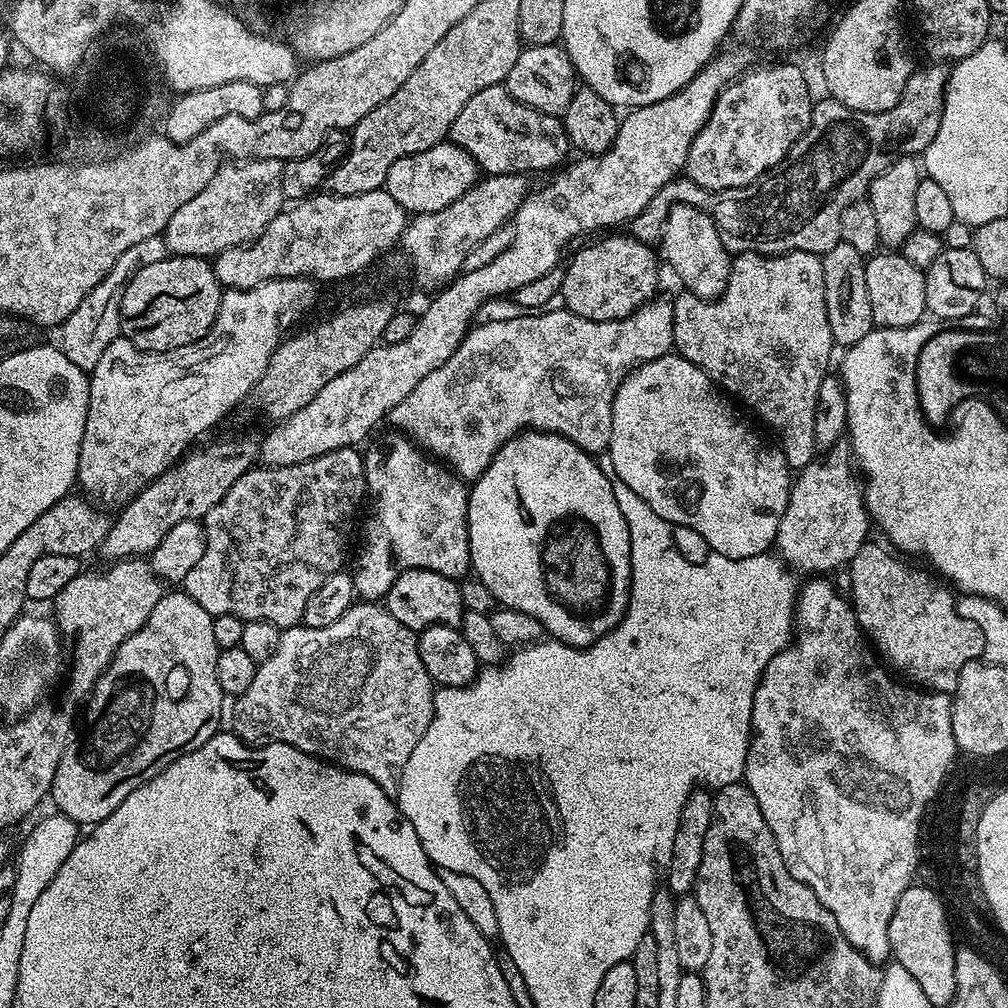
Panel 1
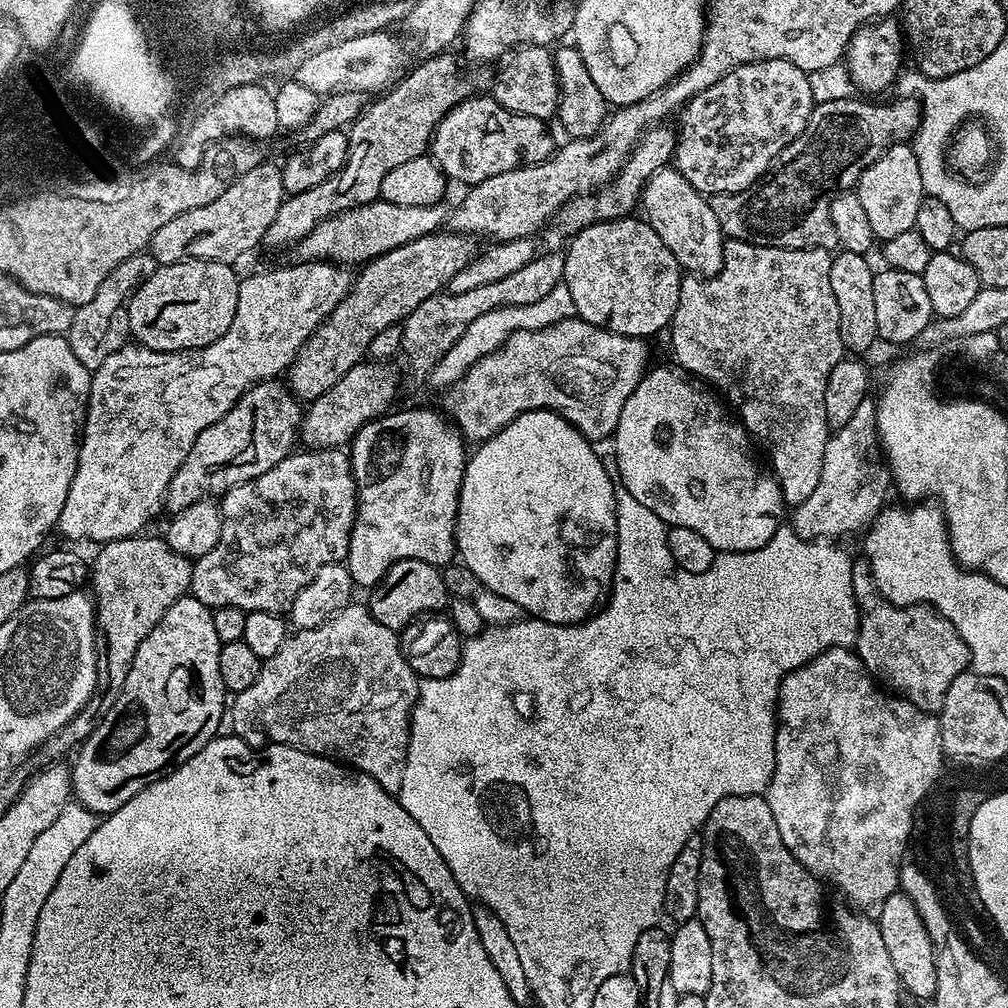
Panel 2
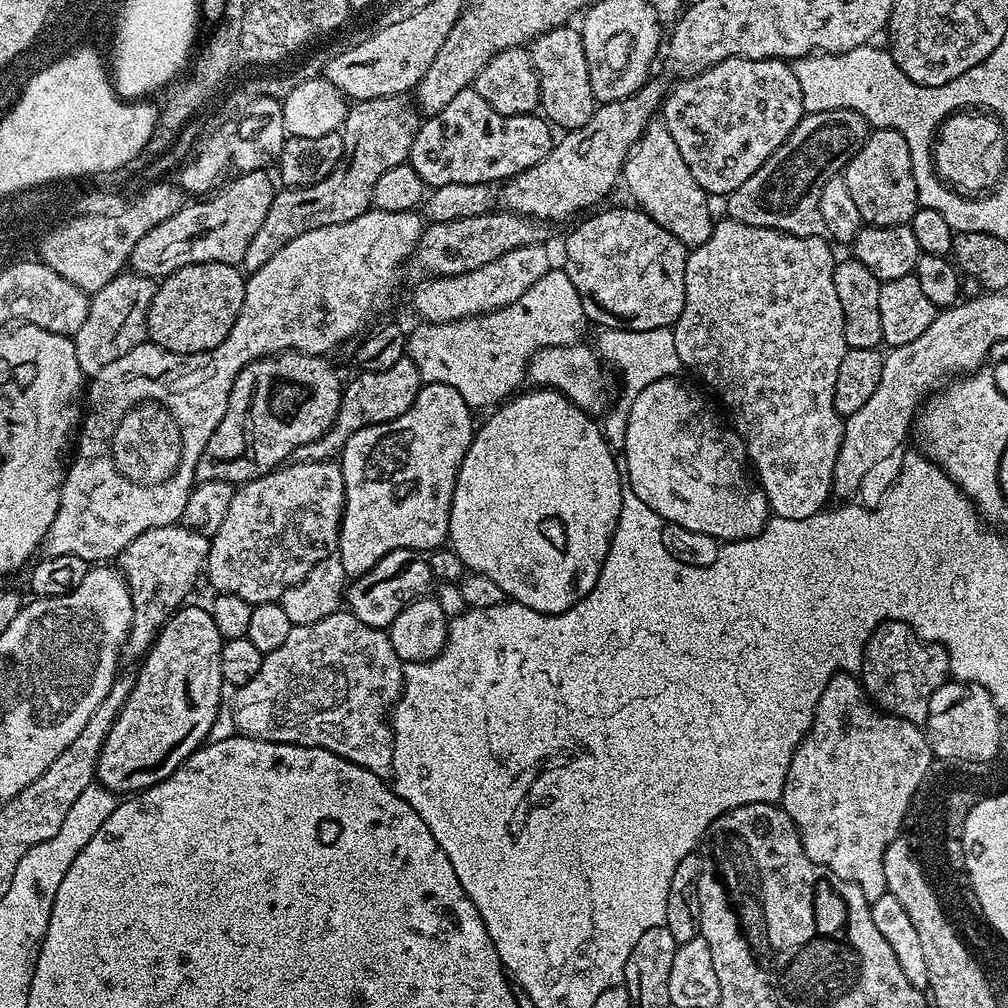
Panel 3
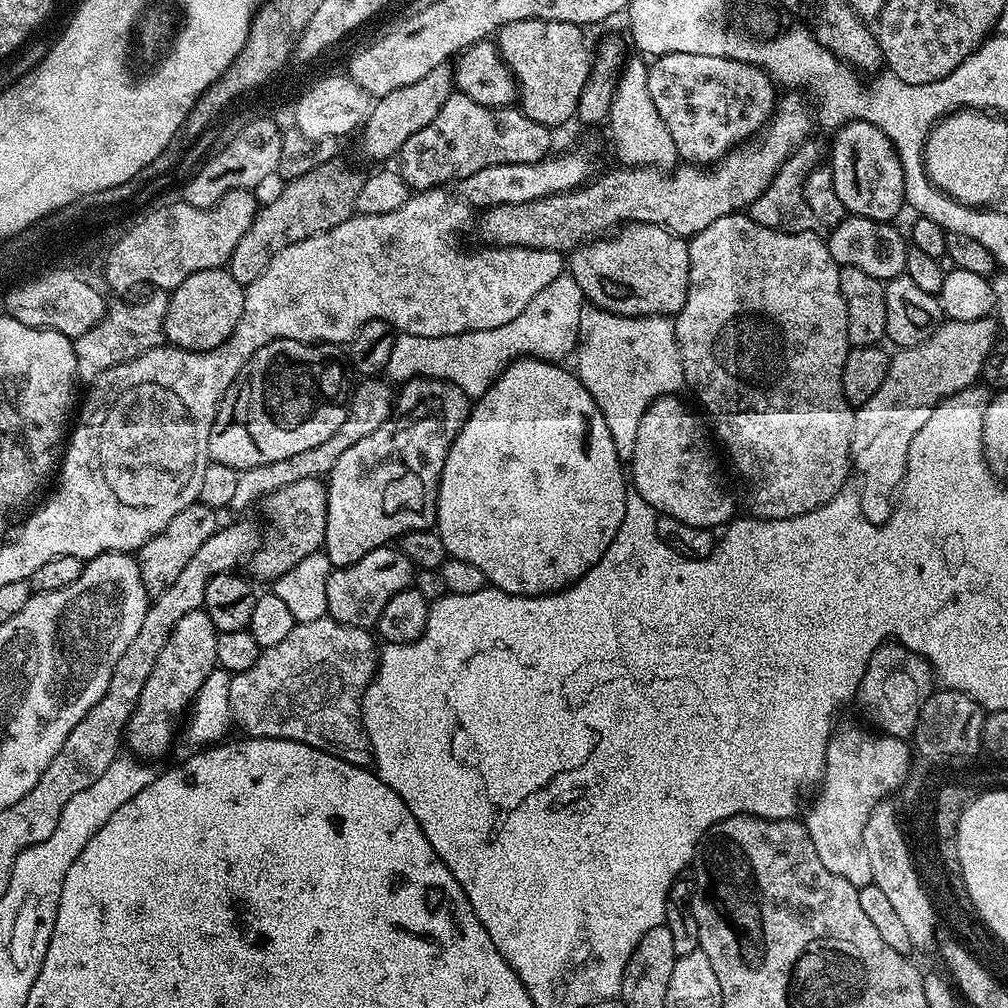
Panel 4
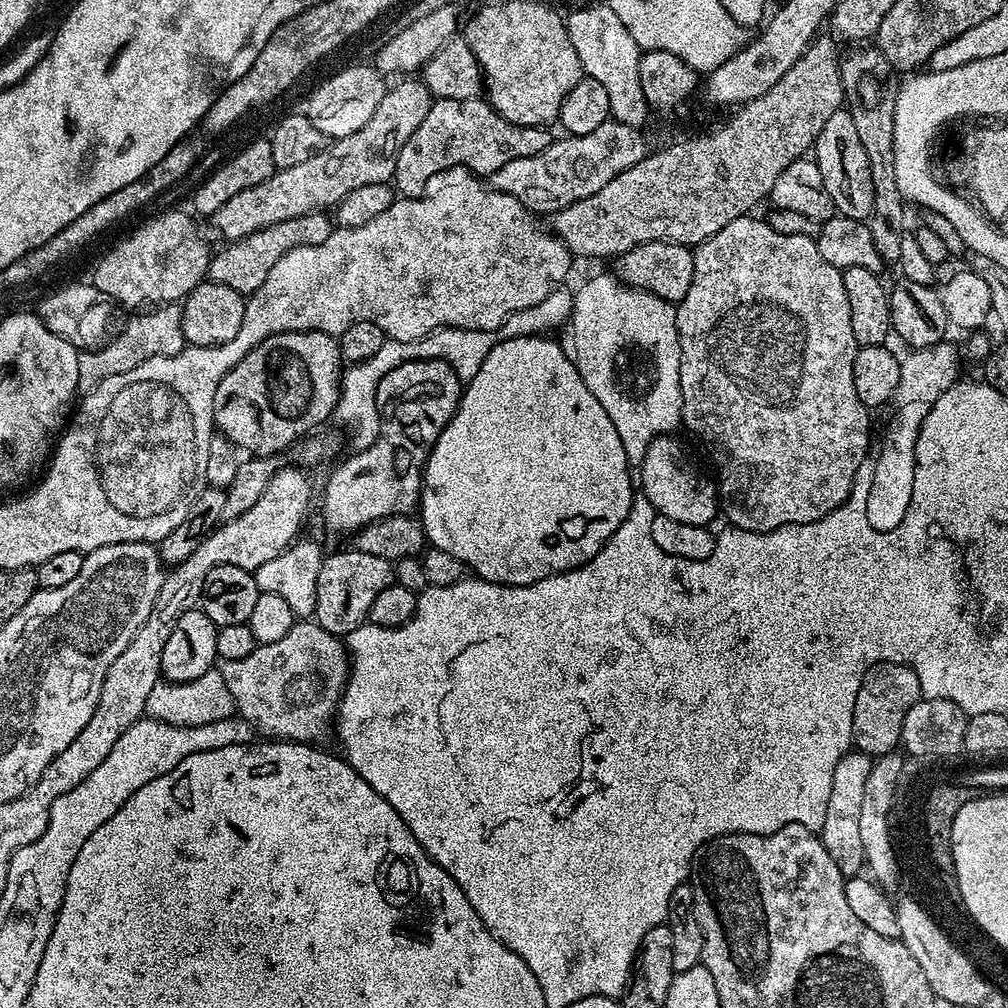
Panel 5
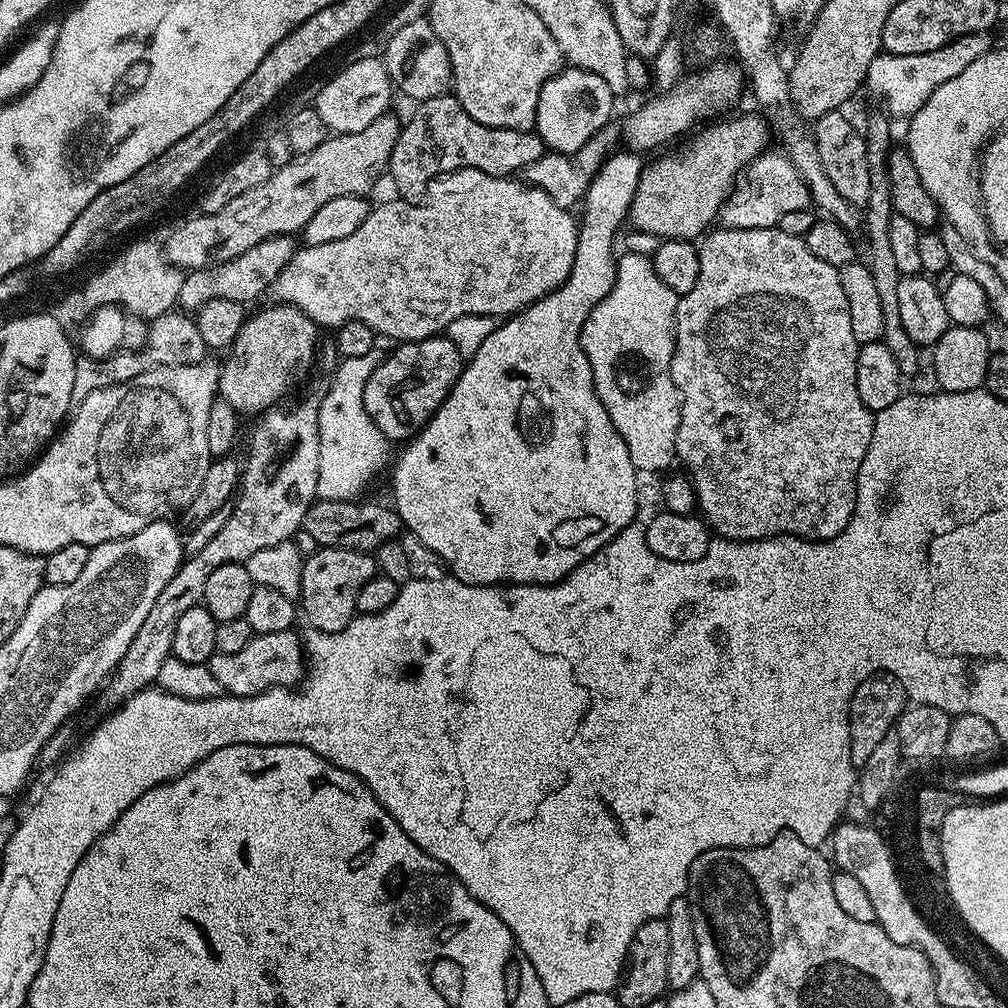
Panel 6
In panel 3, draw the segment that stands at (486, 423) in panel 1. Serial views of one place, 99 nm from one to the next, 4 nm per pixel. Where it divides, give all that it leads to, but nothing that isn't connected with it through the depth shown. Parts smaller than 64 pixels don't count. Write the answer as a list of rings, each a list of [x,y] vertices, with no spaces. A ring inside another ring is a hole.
[[[587,343],[567,344],[566,346],[554,346],[543,348],[532,356],[526,369],[527,379],[537,388],[552,388],[560,392],[574,406],[578,406],[589,416],[599,417],[599,412],[608,404],[608,376],[605,365],[602,363],[595,347]]]

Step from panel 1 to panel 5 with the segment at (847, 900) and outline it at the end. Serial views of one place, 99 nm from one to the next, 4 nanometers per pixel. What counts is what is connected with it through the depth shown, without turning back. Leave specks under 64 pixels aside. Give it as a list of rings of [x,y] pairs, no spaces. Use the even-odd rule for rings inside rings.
[[[849,750],[834,768],[834,786],[830,790],[830,802],[826,810],[826,822],[822,829],[822,839],[830,858],[845,876],[861,875],[865,867],[862,848],[862,834],[858,831],[858,814],[862,810],[864,783],[872,773],[873,757],[859,750]]]

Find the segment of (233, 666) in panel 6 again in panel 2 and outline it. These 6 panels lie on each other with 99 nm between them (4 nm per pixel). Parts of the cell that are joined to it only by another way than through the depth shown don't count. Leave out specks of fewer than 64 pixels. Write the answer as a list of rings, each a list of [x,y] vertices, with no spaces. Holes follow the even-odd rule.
[[[353,602],[347,604],[342,611],[330,617],[325,624],[318,626],[314,630],[296,630],[289,635],[288,640],[274,654],[274,658],[263,661],[258,674],[258,682],[254,686],[249,686],[246,690],[235,693],[230,709],[234,718],[235,731],[240,734],[248,734],[252,727],[261,728],[268,735],[267,739],[274,744],[289,744],[292,748],[297,748],[303,752],[309,752],[315,756],[326,756],[329,760],[337,761],[345,766],[351,766],[357,772],[365,772],[382,790],[393,794],[399,793],[402,786],[402,770],[406,766],[406,754],[408,753],[408,735],[412,732],[412,707],[416,705],[416,697],[420,695],[420,680],[416,671],[408,664],[408,657],[402,647],[401,637],[397,633],[391,632],[378,618],[374,618],[371,612],[363,603]]]

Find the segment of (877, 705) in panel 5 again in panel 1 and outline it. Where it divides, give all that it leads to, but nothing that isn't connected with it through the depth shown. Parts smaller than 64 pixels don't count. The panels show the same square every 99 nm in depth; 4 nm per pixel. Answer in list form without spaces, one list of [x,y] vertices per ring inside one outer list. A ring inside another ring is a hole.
[[[865,542],[862,550],[858,550],[858,554],[854,554],[852,561],[846,565],[849,588],[847,591],[850,593],[850,603],[856,620],[860,623],[860,629],[874,645],[875,651],[901,677],[907,678],[913,685],[934,692],[949,694],[955,692],[958,686],[958,674],[962,674],[962,666],[966,666],[966,662],[971,660],[979,660],[984,655],[982,630],[978,630],[974,622],[958,614],[957,597],[951,596],[943,588],[945,585],[935,575],[927,576],[916,568],[907,568],[906,565],[900,564],[901,557],[889,551],[883,543],[880,543],[881,545],[872,543]]]

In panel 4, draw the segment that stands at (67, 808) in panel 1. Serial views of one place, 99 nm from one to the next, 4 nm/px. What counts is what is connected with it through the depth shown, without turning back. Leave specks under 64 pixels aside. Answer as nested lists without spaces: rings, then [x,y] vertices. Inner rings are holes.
[[[195,608],[190,614],[182,614],[178,618],[178,626],[166,638],[166,646],[162,646],[162,654],[158,654],[158,662],[154,662],[154,670],[150,670],[150,678],[146,678],[146,686],[142,686],[142,698],[134,706],[134,714],[128,719],[128,726],[124,729],[124,740],[133,753],[140,752],[164,752],[172,744],[172,735],[176,732],[176,719],[189,711],[190,705],[199,694],[199,688],[212,670],[217,667],[216,663],[216,638],[217,630],[214,622],[204,613],[203,608]]]

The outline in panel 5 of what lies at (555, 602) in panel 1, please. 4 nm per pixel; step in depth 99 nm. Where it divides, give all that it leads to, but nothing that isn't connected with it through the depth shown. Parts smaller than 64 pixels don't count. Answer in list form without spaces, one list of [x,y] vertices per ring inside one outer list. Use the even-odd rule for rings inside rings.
[[[533,334],[530,336],[515,336],[509,340],[500,340],[486,354],[478,374],[463,385],[460,394],[460,404],[456,408],[454,418],[438,434],[434,446],[430,450],[428,460],[424,464],[424,483],[420,485],[420,503],[418,519],[424,527],[424,539],[438,550],[446,550],[446,554],[454,554],[465,569],[472,568],[477,577],[489,580],[495,584],[533,584],[542,582],[542,578],[557,576],[580,568],[622,526],[622,518],[630,510],[634,499],[634,472],[628,469],[628,452],[624,449],[621,429],[610,422],[606,410],[590,394],[586,382],[582,382],[582,374],[578,374],[576,361],[558,341],[552,340],[548,334]]]

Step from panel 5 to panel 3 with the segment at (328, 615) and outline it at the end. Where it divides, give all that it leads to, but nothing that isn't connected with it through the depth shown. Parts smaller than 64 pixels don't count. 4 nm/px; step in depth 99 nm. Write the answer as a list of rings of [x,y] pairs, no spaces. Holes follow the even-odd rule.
[[[395,548],[390,550],[390,554],[378,558],[378,562],[374,562],[366,574],[355,577],[347,585],[346,608],[354,614],[354,618],[358,618],[358,622],[387,630],[403,607],[416,599],[427,597],[433,588],[434,577],[427,555],[413,548]]]

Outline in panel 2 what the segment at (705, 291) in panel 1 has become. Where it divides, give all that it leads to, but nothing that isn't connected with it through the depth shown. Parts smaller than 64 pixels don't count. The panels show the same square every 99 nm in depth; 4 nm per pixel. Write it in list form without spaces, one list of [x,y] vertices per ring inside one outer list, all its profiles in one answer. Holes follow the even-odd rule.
[[[675,167],[662,168],[649,178],[644,187],[643,208],[648,225],[662,242],[666,242],[666,246],[670,246],[670,254],[678,258],[685,273],[707,278],[722,270],[726,237],[718,217],[714,215],[712,201],[704,193],[694,190]]]

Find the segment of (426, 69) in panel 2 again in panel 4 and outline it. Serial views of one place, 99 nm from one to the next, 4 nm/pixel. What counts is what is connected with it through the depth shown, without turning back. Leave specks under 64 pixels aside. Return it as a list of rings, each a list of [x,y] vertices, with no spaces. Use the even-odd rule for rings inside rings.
[[[330,164],[318,167],[297,180],[287,181],[283,185],[284,189],[265,208],[264,205],[257,207],[254,222],[250,222],[250,230],[242,234],[226,265],[234,282],[245,286],[252,284],[254,278],[261,276],[266,266],[270,266],[272,259],[286,250],[286,246],[294,246],[294,242],[302,242],[307,236],[334,230],[334,226],[354,215],[356,195],[360,189],[357,177],[340,172],[338,165]]]

